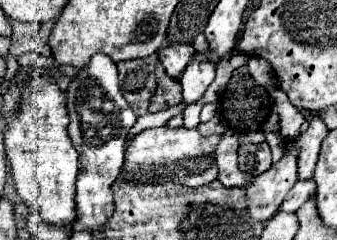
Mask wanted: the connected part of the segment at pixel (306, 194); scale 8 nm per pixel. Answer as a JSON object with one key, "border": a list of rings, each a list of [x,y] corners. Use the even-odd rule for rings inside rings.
{"border":[[[298,180],[288,196],[284,198],[280,210],[284,212],[296,212],[304,202],[308,202],[316,194],[316,182],[314,180]]]}

